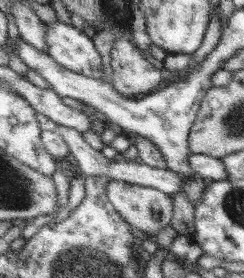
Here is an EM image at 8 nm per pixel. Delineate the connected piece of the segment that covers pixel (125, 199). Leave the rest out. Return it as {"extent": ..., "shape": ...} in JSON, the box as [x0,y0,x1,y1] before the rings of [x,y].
{"extent":[106,180,172,240],"shape":[[[112,180],[106,187],[107,198],[139,237],[154,240],[171,223],[172,195],[157,188]]]}

